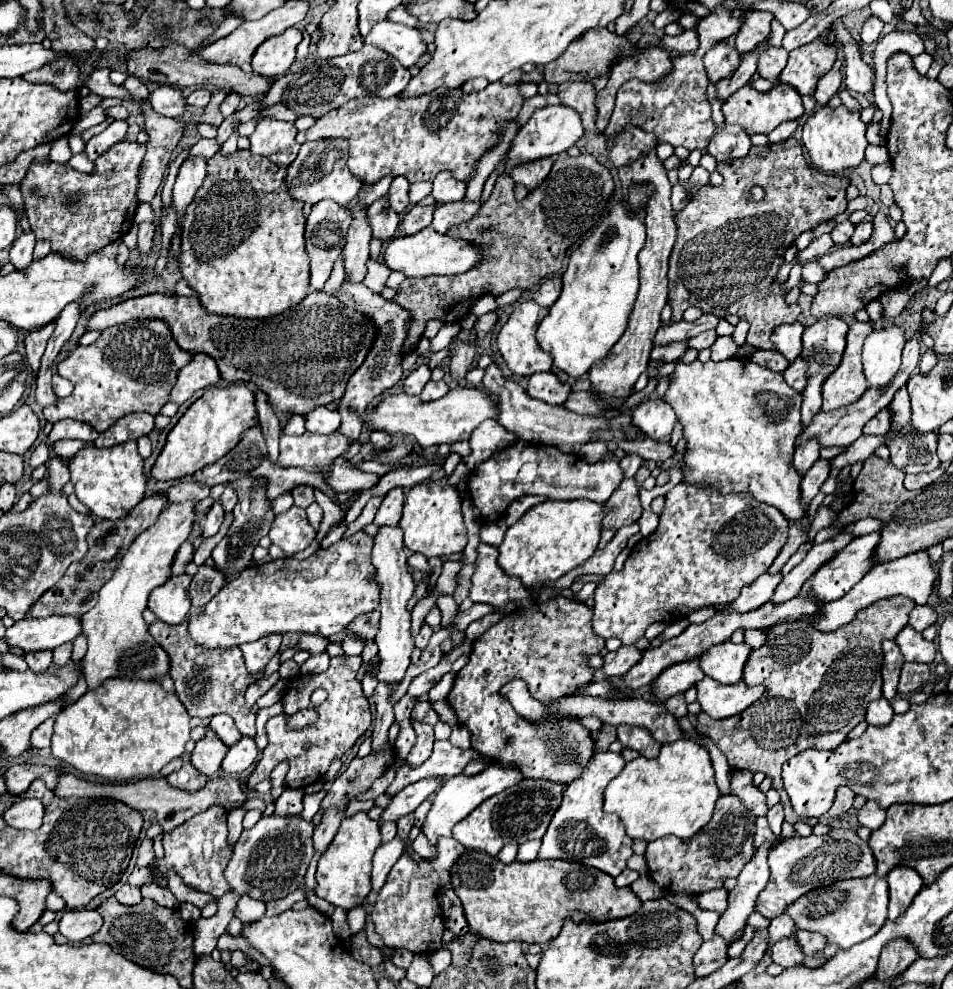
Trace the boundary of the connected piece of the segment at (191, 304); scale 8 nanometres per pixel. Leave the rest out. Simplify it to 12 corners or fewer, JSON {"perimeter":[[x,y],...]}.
{"perimeter":[[326,292],[268,318],[150,294],[88,330],[164,318],[226,382],[306,414],[340,400],[376,326]]}

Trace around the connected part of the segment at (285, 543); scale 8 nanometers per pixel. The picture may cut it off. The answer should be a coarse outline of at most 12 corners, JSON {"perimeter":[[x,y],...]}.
{"perimeter":[[306,510],[278,514],[270,540],[285,557],[304,550],[314,540]]}

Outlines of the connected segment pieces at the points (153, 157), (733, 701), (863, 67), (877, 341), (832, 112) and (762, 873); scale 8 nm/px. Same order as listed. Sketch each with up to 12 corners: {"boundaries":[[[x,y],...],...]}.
{"boundaries":[[[146,102],[146,156],[138,200],[152,202],[186,122],[162,118]],[[742,680],[696,684],[702,710],[716,720],[740,714],[766,690]],[[836,20],[832,30],[844,46],[846,88],[868,94],[876,74],[862,62],[858,44]],[[886,324],[864,340],[870,386],[898,372],[904,328]],[[846,106],[818,108],[802,144],[828,174],[864,160],[866,124]],[[764,842],[742,868],[716,926],[726,940],[746,926],[770,878]]]}

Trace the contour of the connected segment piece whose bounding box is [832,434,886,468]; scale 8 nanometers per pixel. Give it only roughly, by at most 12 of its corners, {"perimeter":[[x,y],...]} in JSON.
{"perimeter":[[862,434],[846,452],[832,460],[832,468],[866,460],[884,444],[886,436]]}

